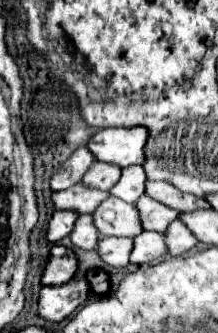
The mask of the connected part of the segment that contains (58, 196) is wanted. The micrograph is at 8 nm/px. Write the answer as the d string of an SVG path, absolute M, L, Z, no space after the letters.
M77 183L65 191L53 193L51 201L55 211L75 211L79 215L85 215L95 211L95 207L107 197L109 197L107 191L91 191L89 187L83 187L81 183Z

